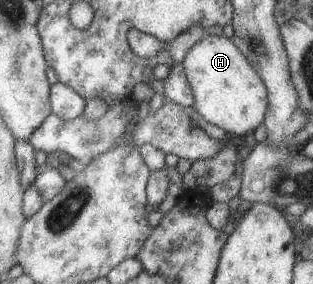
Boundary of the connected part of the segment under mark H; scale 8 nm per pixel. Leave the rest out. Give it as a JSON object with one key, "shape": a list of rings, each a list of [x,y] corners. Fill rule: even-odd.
{"shape":[[[205,34],[186,53],[182,60],[194,101],[192,107],[208,122],[224,130],[227,137],[243,136],[261,124],[267,108],[267,91],[259,75],[233,44],[232,39]]]}

